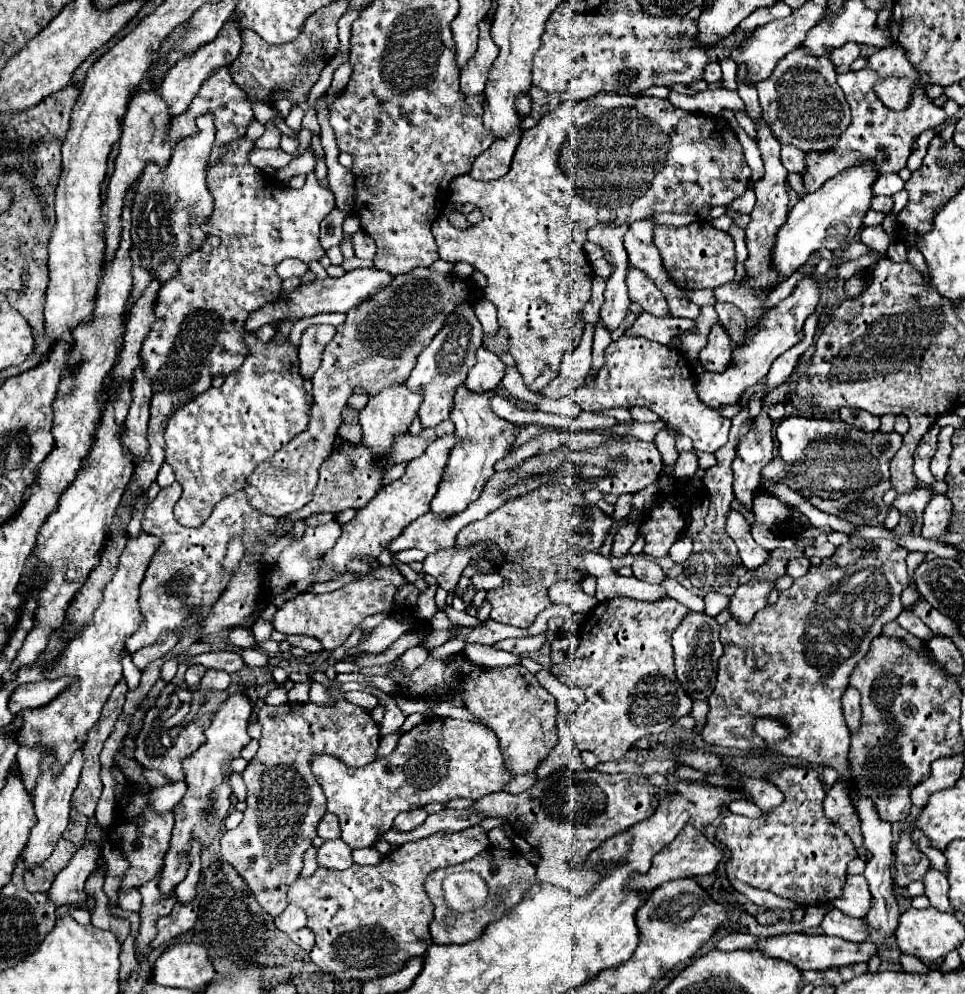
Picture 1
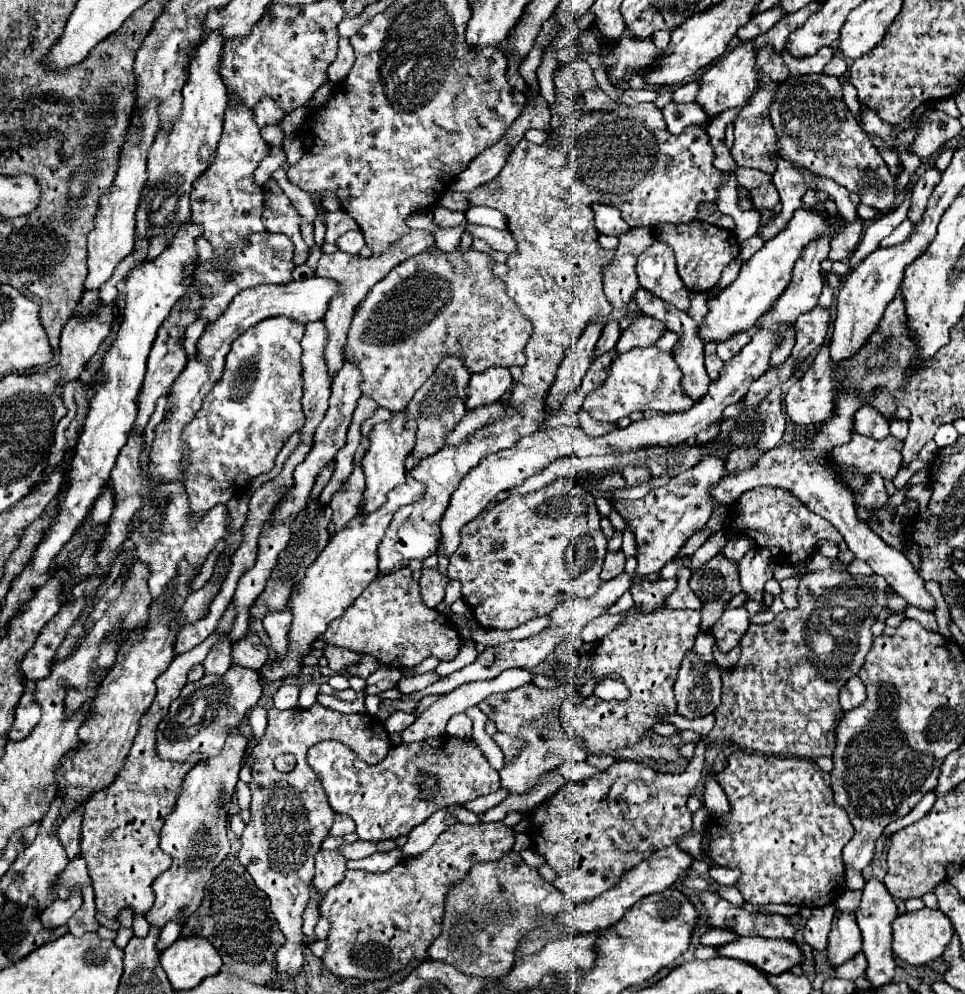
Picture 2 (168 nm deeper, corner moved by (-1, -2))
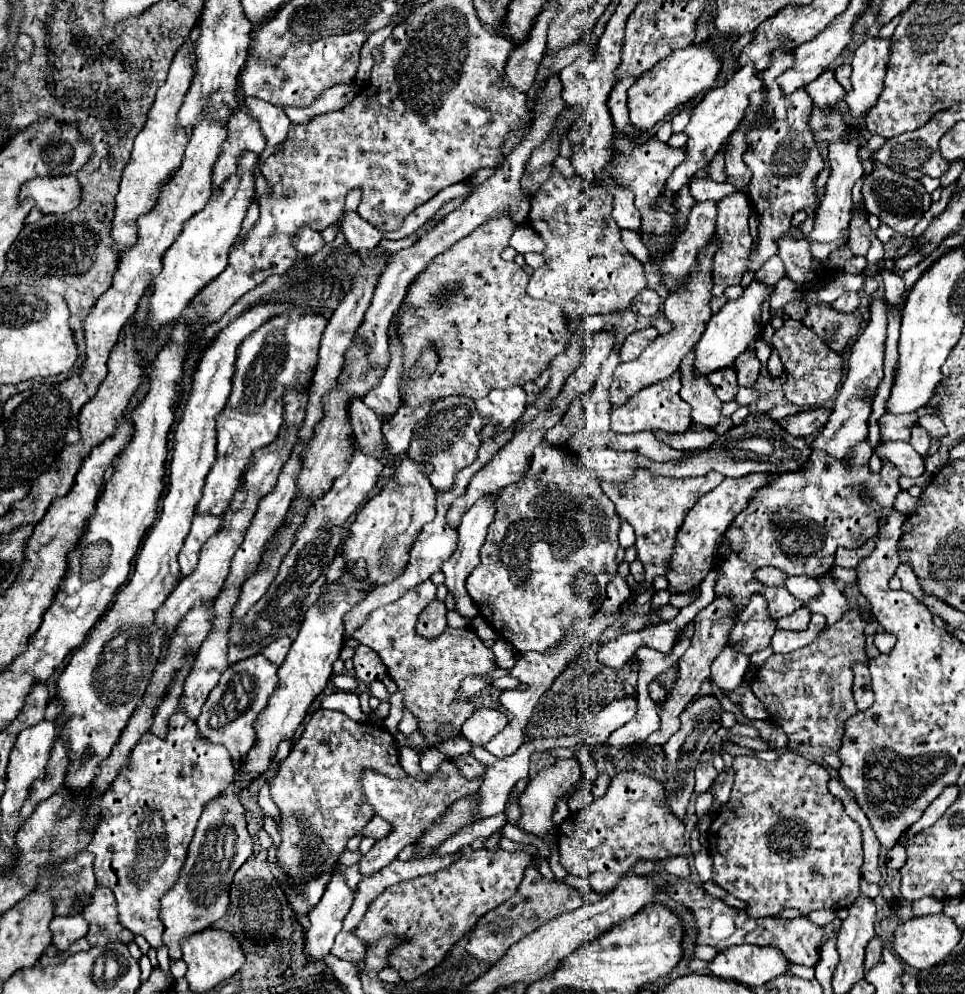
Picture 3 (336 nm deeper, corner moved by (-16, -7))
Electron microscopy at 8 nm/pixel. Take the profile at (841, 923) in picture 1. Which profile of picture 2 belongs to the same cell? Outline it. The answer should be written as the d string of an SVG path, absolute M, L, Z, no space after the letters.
M837 912L837 918L833 920L831 932L829 932L829 944L827 944L827 960L833 968L843 964L845 960L853 958L857 952L861 952L861 930L857 926L853 912Z

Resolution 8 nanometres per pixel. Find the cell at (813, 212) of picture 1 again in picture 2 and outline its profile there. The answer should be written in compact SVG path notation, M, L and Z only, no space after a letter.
M807 208L797 210L795 216L791 218L791 222L787 224L787 228L783 232L779 232L775 238L767 240L763 244L763 248L759 252L755 252L753 258L741 266L739 276L725 290L721 290L721 294L717 294L715 298L711 298L707 302L709 314L705 316L705 320L699 326L699 338L703 342L723 342L723 340L731 338L733 334L749 330L763 314L769 312L769 308L777 302L777 298L789 286L791 272L793 272L795 260L801 252L801 246L805 246L805 242L811 242L813 238L829 234L831 230L833 230L833 234L837 234L841 226L843 226L843 218L829 216L829 220L825 220L825 218L813 214L813 210L807 210Z

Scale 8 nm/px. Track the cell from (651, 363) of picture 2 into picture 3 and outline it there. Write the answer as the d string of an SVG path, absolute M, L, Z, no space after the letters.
M680 373L672 375L672 379L664 379L660 383L654 383L652 387L644 387L644 391L638 391L628 403L620 407L612 407L612 431L614 433L636 433L636 431L650 431L650 429L662 429L670 433L684 433L692 423L692 409L684 399L680 399Z

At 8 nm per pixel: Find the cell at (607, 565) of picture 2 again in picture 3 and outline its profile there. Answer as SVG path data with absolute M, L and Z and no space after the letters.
M616 573L612 583L608 583L608 587L606 587L606 599L602 605L602 613L606 613L606 615L616 613L618 607L624 603L624 599L628 599L628 595L630 595L630 587L628 587L626 579Z

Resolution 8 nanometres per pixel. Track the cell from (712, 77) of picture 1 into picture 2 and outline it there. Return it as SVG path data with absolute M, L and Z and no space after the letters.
M689 82L689 84L675 88L671 102L693 102L695 94L697 94L697 82Z

